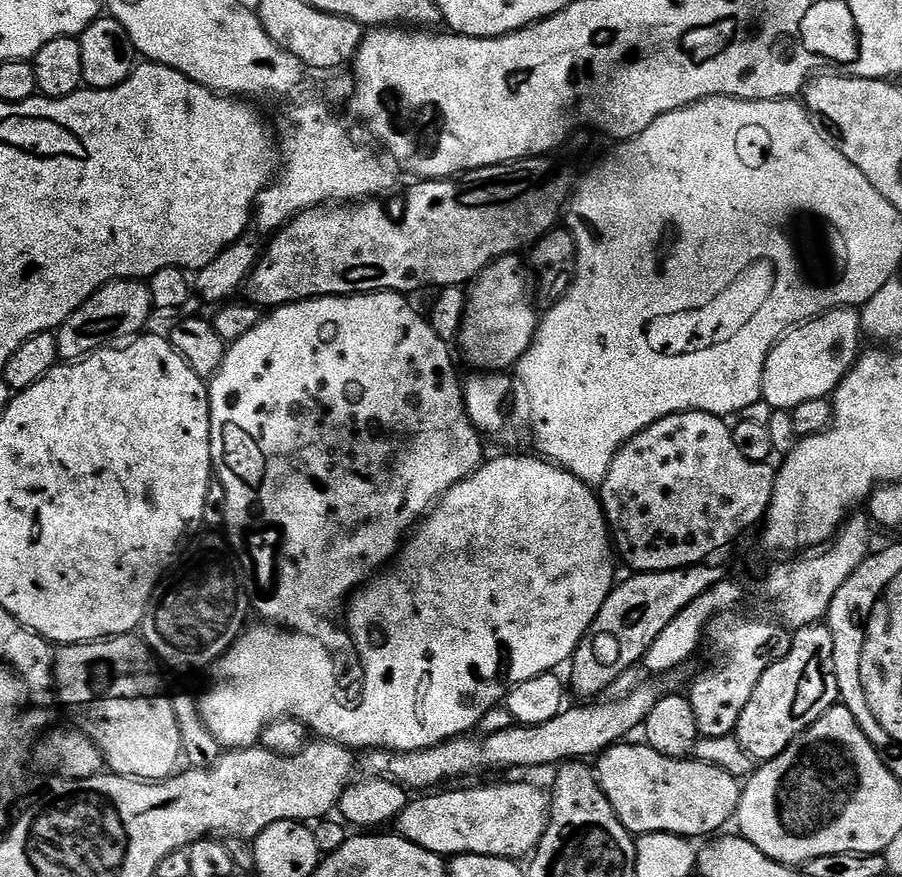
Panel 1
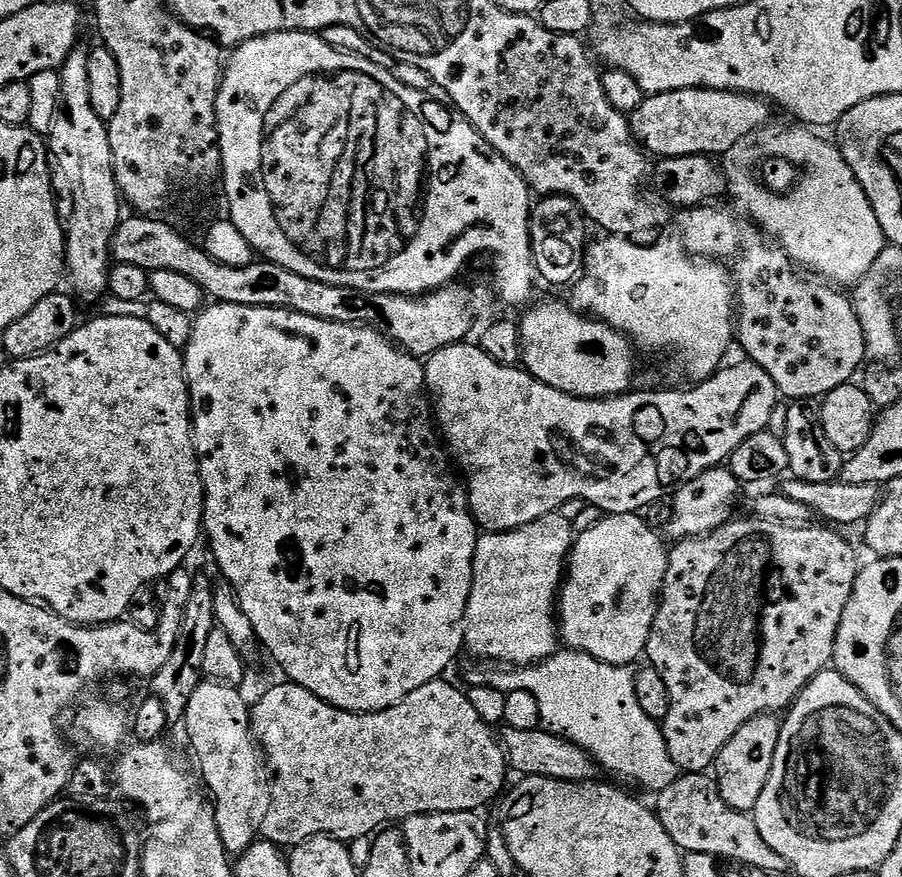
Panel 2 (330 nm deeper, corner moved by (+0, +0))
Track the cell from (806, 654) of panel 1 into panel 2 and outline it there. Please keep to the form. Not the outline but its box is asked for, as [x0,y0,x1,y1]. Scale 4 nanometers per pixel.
[714,715,781,813]

